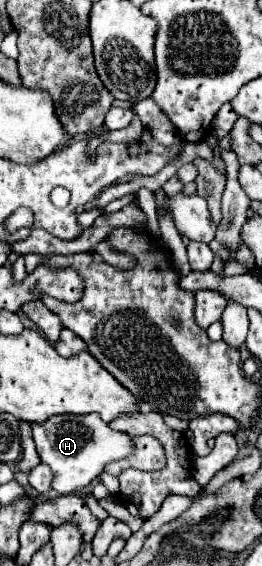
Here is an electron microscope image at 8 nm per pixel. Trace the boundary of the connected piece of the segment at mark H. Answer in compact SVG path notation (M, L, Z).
M57 414L43 424L33 426L33 440L41 462L53 470L53 490L59 496L79 492L95 480L109 462L127 458L135 452L133 438L127 432L117 432L97 414Z

